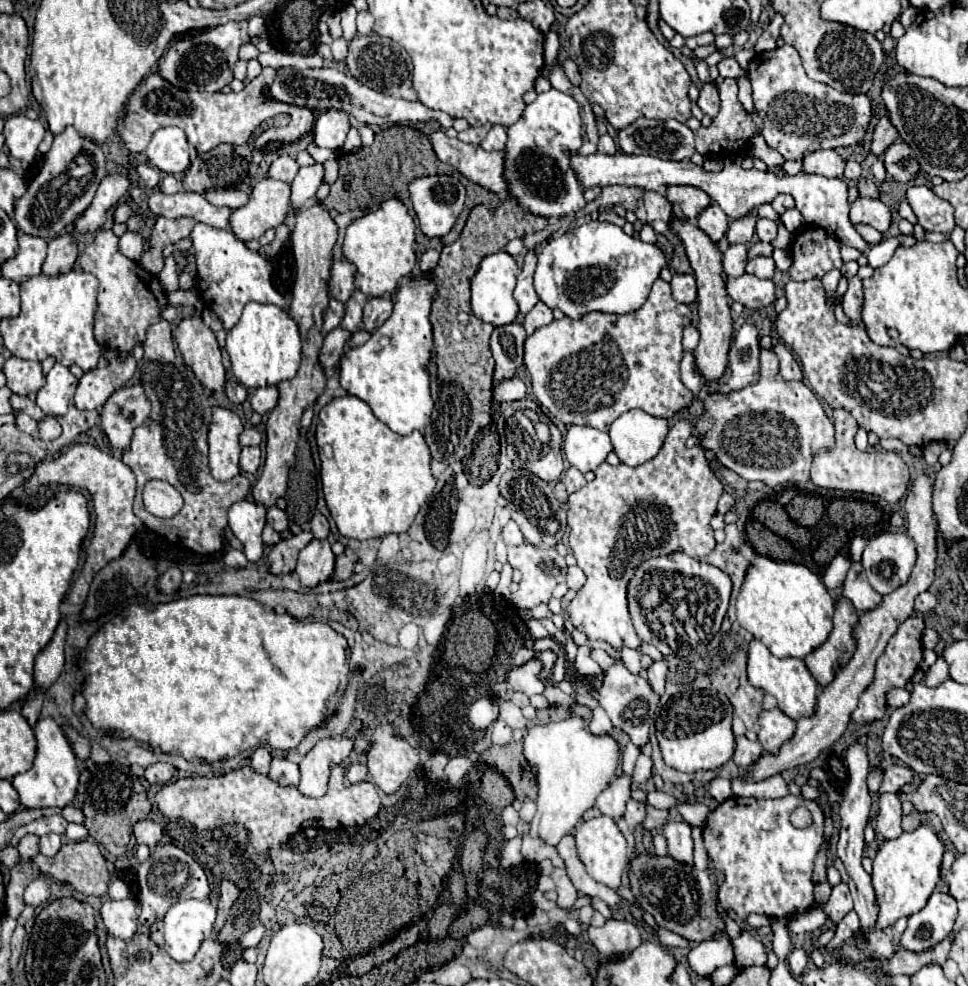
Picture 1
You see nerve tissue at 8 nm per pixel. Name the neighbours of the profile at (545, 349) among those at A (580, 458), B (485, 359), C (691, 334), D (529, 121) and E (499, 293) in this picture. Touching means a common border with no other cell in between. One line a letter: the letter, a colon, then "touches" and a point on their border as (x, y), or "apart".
A: touches (589, 426)
B: apart
C: touches (682, 336)
D: apart
E: apart

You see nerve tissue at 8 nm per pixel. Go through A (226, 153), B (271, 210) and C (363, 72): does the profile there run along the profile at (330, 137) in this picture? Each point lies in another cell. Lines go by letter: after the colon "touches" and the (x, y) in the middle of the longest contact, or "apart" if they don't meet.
A: apart
B: apart
C: apart

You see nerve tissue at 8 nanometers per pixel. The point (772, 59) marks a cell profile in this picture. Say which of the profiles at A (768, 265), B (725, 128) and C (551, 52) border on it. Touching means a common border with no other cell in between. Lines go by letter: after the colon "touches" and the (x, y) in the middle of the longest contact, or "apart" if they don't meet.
A: apart
B: touches (760, 119)
C: apart

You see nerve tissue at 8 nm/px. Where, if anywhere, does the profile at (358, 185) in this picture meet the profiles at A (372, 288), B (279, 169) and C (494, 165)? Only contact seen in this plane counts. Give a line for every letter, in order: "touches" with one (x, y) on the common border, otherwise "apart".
A: touches (406, 208)
B: apart
C: touches (442, 160)

